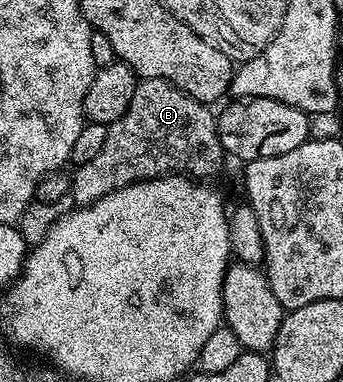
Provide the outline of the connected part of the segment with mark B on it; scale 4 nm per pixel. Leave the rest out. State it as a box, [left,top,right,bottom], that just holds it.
[70,79,226,205]

